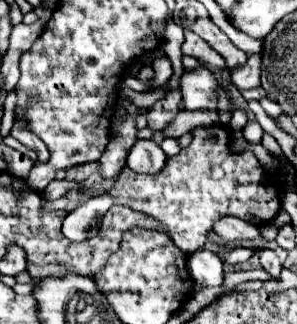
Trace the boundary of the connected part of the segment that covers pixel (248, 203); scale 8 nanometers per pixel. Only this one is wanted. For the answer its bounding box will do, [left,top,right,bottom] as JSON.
[63,125,281,253]

